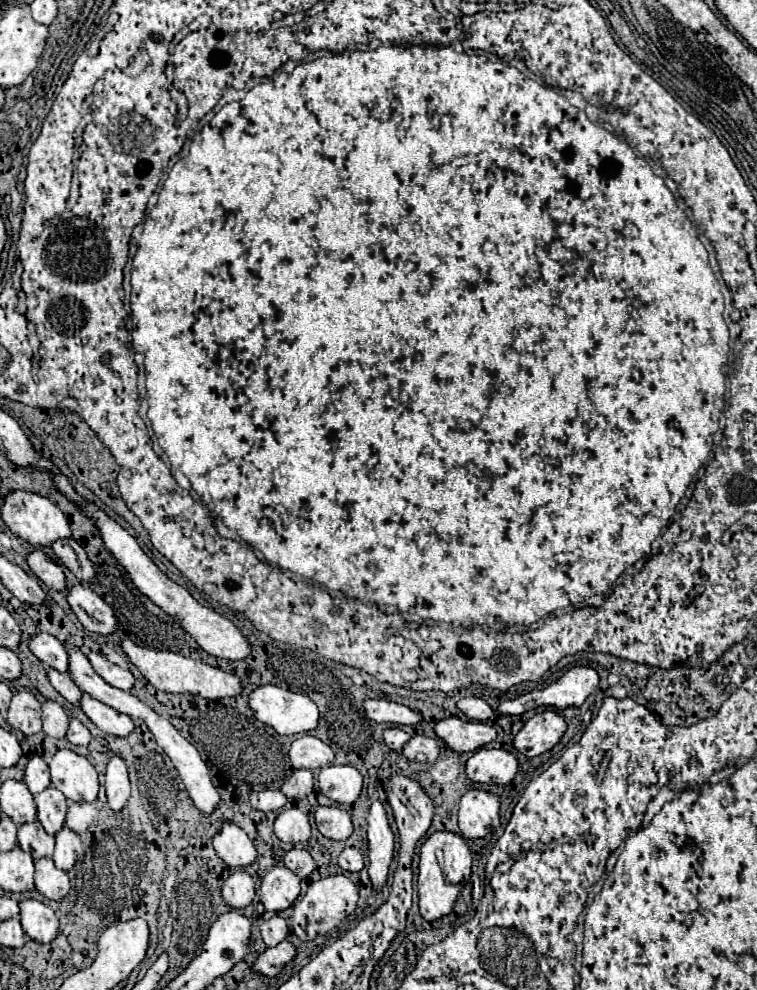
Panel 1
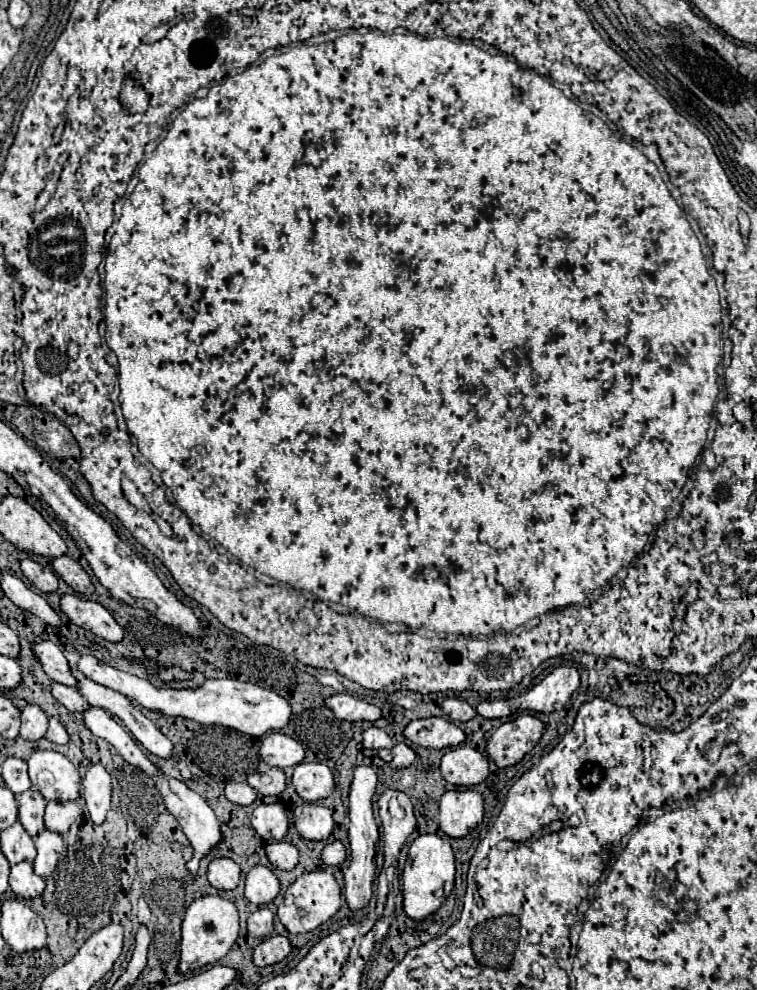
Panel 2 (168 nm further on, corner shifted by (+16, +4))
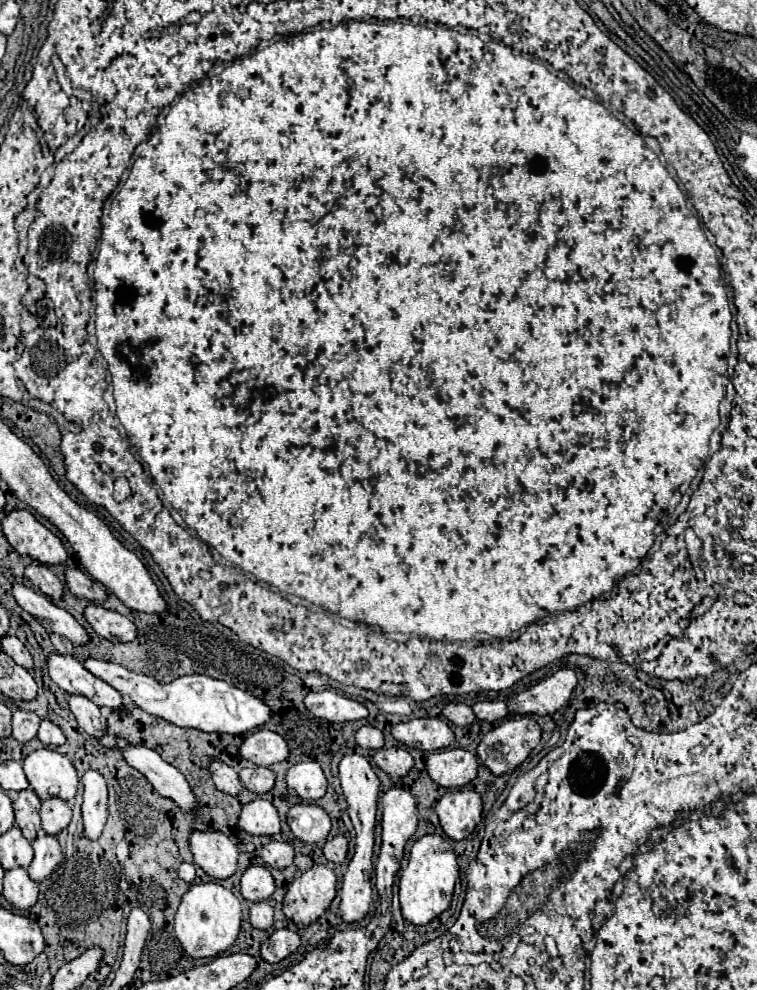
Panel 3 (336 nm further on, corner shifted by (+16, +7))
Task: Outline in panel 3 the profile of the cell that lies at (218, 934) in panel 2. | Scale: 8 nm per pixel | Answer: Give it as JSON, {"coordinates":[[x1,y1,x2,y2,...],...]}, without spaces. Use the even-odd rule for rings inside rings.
{"coordinates":[[218,882,194,884,182,896,178,912,174,916,174,932,182,948,192,958,214,958,226,952,238,938,240,932,240,902,238,898]]}

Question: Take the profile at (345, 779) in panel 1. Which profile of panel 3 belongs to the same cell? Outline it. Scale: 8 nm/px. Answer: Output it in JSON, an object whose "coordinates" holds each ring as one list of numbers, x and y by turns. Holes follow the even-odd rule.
{"coordinates":[[300,762,286,772,286,784,302,800,312,802,326,794,326,776,316,762]]}

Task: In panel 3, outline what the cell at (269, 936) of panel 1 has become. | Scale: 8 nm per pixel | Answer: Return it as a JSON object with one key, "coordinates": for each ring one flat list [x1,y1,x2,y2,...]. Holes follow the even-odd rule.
{"coordinates":[[254,902,250,906,250,924,260,930,272,928,274,918,272,918,272,908,268,902]]}

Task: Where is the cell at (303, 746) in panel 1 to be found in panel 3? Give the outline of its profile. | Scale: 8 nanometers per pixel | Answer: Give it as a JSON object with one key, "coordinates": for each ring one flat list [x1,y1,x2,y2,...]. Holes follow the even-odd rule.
{"coordinates":[[258,730,242,738,238,754,256,766,270,766,288,758,288,746,280,734]]}

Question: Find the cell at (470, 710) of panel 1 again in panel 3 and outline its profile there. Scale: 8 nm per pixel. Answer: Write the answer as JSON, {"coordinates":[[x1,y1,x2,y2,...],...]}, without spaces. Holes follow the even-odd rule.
{"coordinates":[[446,704,444,710,442,710,442,714,444,714,452,724,456,724,456,726,468,726,468,724,472,724,474,718,476,718,474,712,472,712,472,708,466,706,466,704]]}

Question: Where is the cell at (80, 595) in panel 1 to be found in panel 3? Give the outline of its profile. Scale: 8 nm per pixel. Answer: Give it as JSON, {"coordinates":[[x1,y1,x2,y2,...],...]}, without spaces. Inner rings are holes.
{"coordinates":[[90,604,84,610,84,616,90,622,90,626,110,642,132,642,138,634,136,626,126,616,106,610,102,606]]}

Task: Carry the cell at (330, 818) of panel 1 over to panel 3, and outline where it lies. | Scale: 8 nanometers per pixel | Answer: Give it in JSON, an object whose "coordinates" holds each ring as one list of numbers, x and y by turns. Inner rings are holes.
{"coordinates":[[302,802,290,808,288,826,294,838,306,844,316,844,316,842,326,840,330,832,330,816,320,806]]}

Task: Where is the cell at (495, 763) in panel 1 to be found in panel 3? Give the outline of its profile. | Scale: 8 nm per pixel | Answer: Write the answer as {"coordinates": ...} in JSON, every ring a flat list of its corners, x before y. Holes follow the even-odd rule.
{"coordinates":[[440,750,426,756,426,772,444,788,460,788,476,778,478,758,466,750]]}

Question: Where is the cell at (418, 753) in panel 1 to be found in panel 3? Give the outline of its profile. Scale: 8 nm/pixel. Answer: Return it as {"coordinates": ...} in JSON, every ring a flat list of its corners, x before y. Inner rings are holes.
{"coordinates":[[392,746,392,748,382,748,374,756,376,766,386,772,390,778,404,778,414,766,414,760,410,752,402,746]]}

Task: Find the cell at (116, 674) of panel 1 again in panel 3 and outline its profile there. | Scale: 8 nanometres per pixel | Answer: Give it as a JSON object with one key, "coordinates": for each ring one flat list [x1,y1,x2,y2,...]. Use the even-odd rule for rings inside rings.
{"coordinates":[[90,658,84,662,84,668,90,670,100,680,108,682,120,694,128,694,132,702,144,712,158,716,166,722,172,722,176,726,196,728,202,732,218,732,218,734,244,734,268,722,272,716,264,700,252,696,250,692,234,688,232,684,224,684,222,680,214,680,208,676,192,674,192,676,180,676,178,680,170,684,160,684,146,674,126,670,124,666,114,664,114,662]]}

